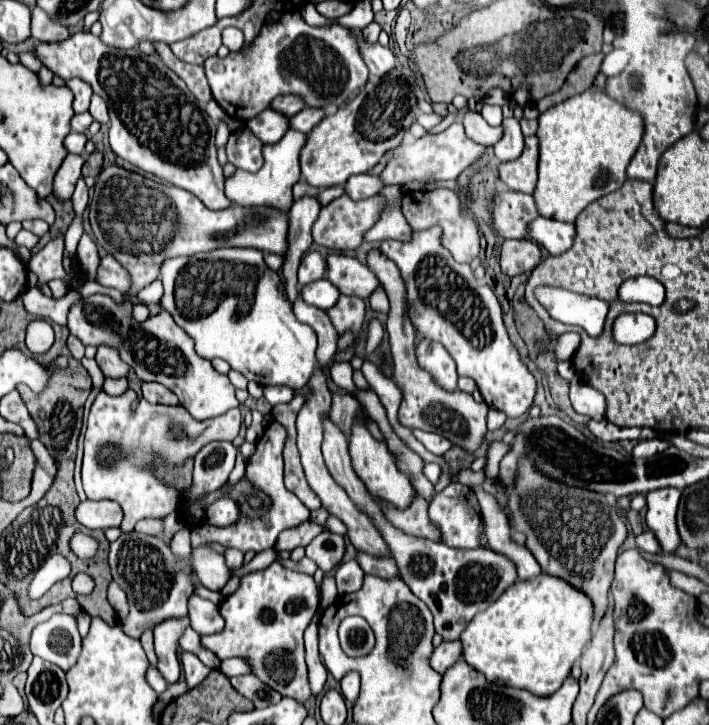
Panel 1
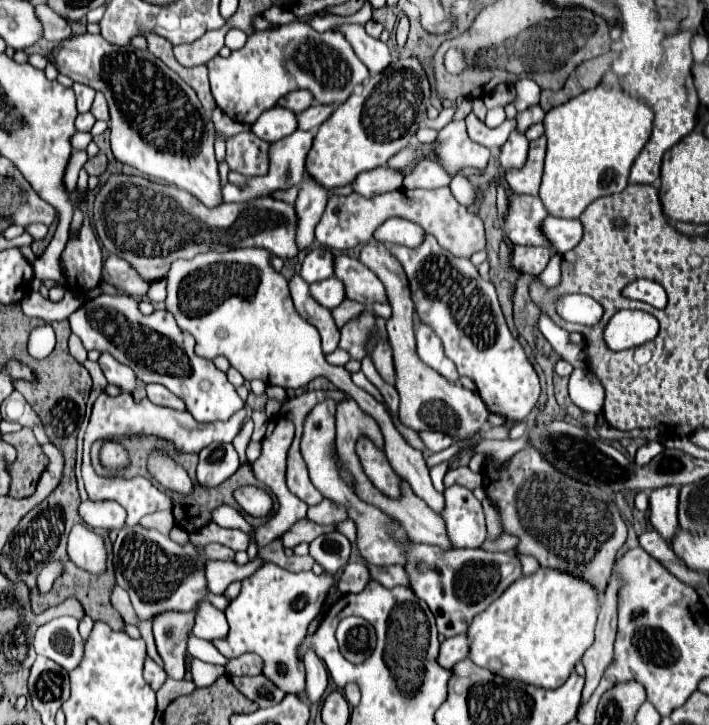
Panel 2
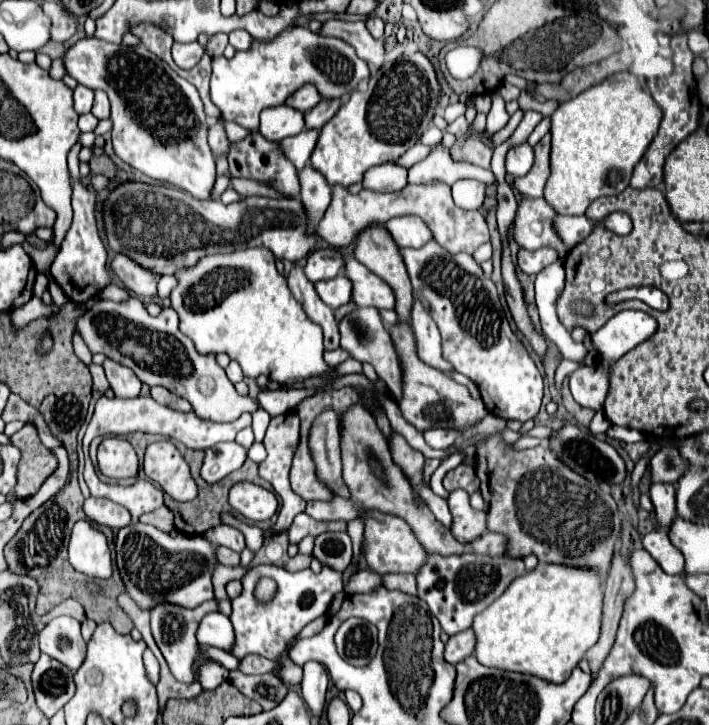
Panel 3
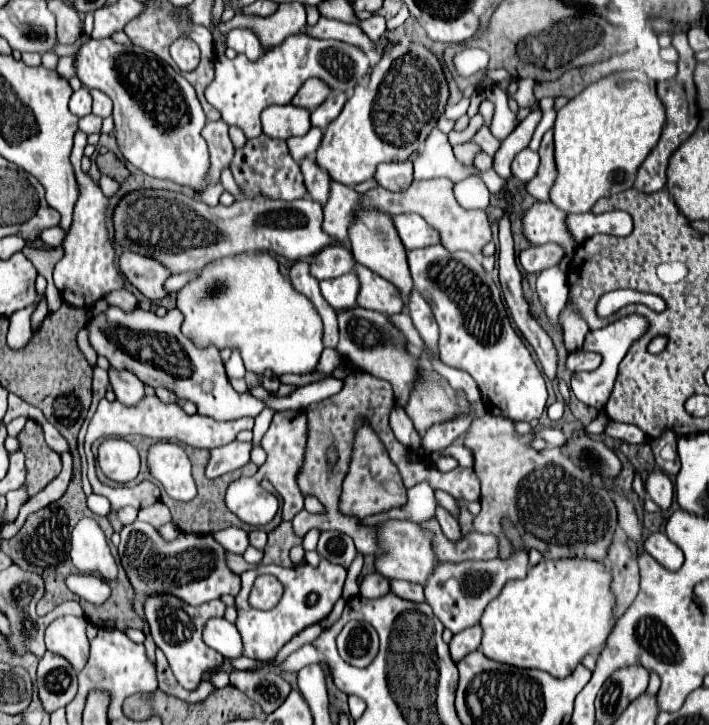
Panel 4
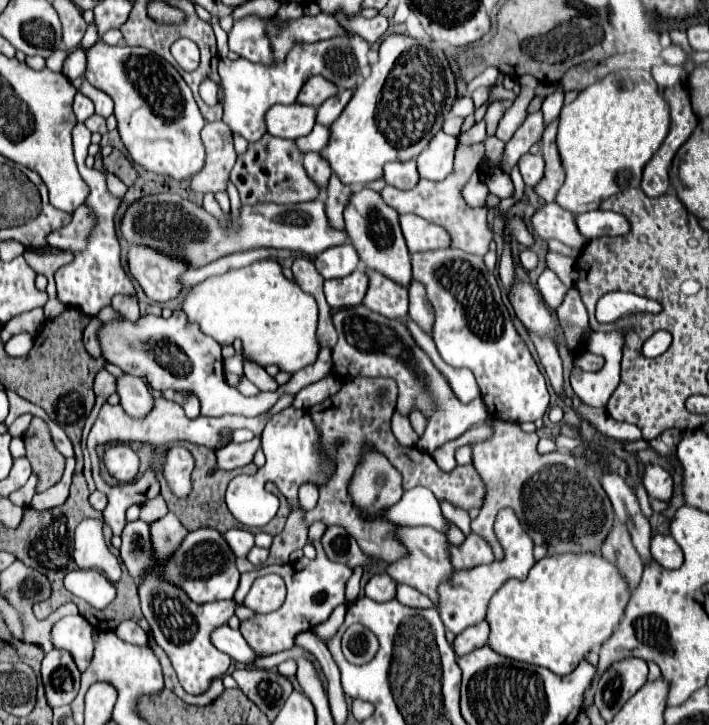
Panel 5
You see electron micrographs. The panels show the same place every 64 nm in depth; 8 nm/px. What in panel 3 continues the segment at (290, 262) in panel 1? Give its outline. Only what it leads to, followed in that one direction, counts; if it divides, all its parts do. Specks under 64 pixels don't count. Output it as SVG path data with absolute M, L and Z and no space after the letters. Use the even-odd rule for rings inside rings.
M308 166L300 172L300 202L308 212L308 234L312 234L330 204L330 186Z

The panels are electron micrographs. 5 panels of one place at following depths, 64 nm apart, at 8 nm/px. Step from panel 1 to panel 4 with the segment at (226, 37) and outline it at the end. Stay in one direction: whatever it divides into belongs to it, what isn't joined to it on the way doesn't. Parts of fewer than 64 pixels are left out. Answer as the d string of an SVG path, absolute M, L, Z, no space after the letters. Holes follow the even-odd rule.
M236 28L236 30L228 32L228 46L234 48L236 52L244 52L250 60L256 60L258 56L264 54L264 46L260 44L260 40L256 38L256 34L252 30Z

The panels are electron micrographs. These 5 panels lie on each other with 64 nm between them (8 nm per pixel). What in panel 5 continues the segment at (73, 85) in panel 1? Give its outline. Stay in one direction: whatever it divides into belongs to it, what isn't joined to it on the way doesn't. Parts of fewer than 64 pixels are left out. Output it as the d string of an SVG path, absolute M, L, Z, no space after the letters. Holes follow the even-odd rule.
M76 92L74 102L72 102L72 108L74 108L74 114L76 114L78 122L84 122L88 116L92 116L92 114L94 114L92 100L90 100L90 98L86 98L82 92Z

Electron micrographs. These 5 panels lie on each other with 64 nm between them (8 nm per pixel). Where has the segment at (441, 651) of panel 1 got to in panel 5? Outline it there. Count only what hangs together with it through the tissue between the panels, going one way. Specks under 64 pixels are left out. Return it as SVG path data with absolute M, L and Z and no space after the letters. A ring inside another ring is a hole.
M480 622L476 626L466 628L462 634L456 636L456 640L454 640L454 652L460 658L460 656L464 656L464 654L468 654L468 652L484 646L486 640L488 640L488 624Z

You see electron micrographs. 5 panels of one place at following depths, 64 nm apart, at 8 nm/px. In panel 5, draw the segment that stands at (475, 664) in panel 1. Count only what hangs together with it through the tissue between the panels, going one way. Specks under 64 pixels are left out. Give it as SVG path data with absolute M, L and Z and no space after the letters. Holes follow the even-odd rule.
M564 554L546 556L538 560L526 580L508 580L490 600L486 622L490 626L488 646L510 660L518 660L532 666L548 668L550 672L564 676L570 674L578 662L594 648L602 646L608 636L618 628L618 622L628 604L628 584L620 580L616 564L608 564L600 554Z

